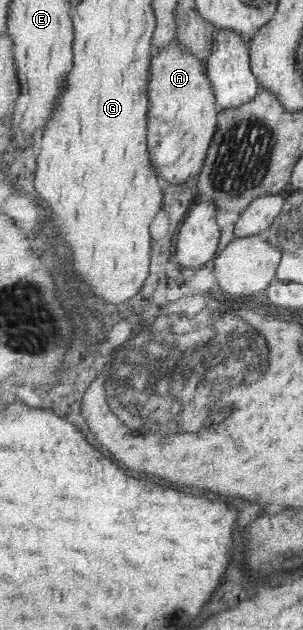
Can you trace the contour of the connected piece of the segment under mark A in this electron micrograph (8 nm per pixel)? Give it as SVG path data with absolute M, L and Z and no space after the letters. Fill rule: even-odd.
M177 38L153 56L150 73L153 74L153 79L150 80L149 155L153 158L160 181L165 189L170 191L171 187L189 183L195 180L192 177L200 175L214 136L217 135L220 111L212 81L210 81L207 61L196 57Z

